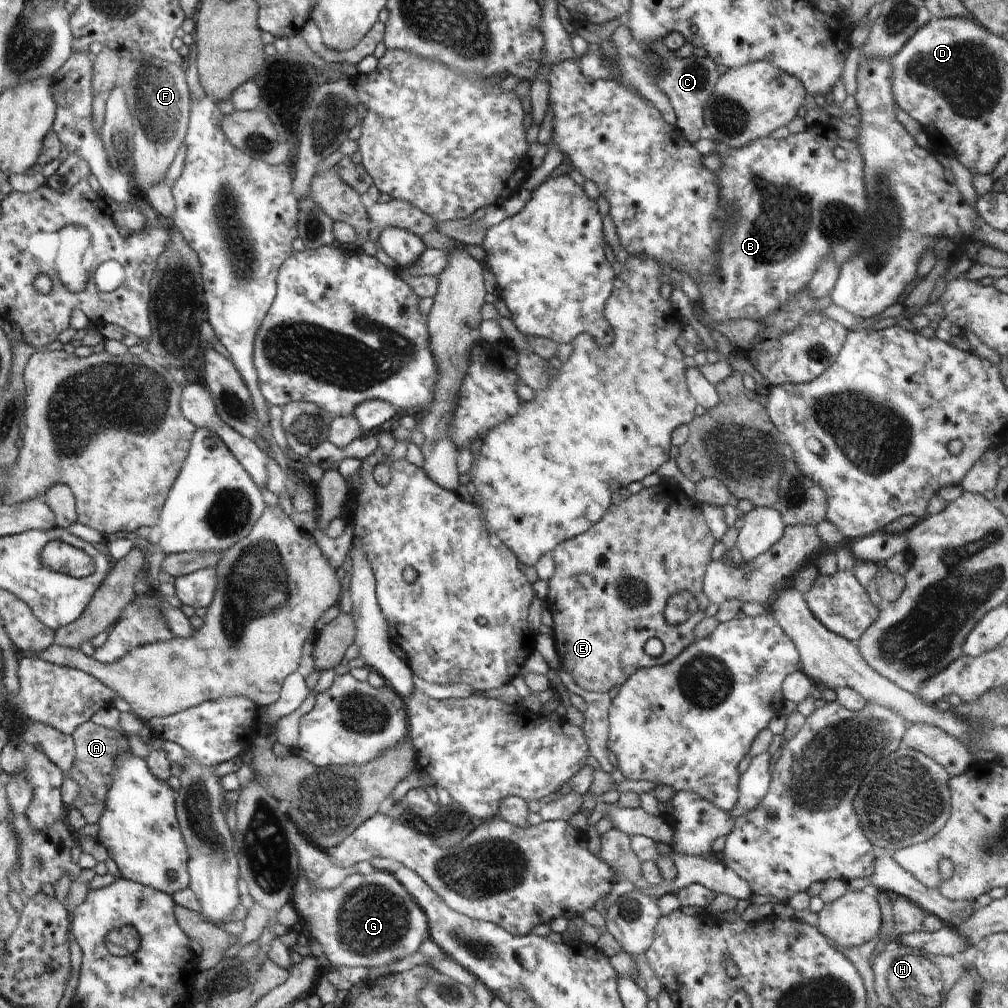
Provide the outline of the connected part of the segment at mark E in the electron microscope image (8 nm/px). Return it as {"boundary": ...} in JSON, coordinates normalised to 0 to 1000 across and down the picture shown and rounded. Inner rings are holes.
{"boundary":[[[659,476],[648,483],[639,483],[635,488],[630,490],[627,489],[624,494],[621,494],[621,496],[615,498],[613,501],[606,500],[601,510],[593,518],[585,522],[583,526],[580,526],[577,530],[571,531],[569,534],[558,537],[548,547],[551,566],[548,573],[543,577],[545,582],[541,595],[543,605],[546,607],[550,617],[549,632],[552,647],[555,651],[557,661],[560,661],[560,663],[563,665],[561,674],[564,672],[575,683],[587,687],[603,688],[605,683],[615,683],[617,679],[625,673],[625,670],[629,669],[633,664],[663,659],[663,657],[669,655],[669,653],[690,635],[689,629],[688,628],[688,622],[700,612],[700,603],[705,599],[704,595],[701,593],[701,589],[697,586],[697,573],[699,572],[699,565],[705,557],[704,548],[711,539],[708,531],[704,528],[700,520],[694,503],[692,498],[687,496],[679,489],[674,480],[665,480]],[[676,585],[687,587],[689,594],[692,596],[693,604],[680,618],[674,619],[673,621],[667,621],[661,617],[659,602],[661,601],[663,593]],[[649,632],[656,635],[659,640],[659,647],[654,652],[647,652],[639,646],[639,639],[641,639],[641,636]]]}

